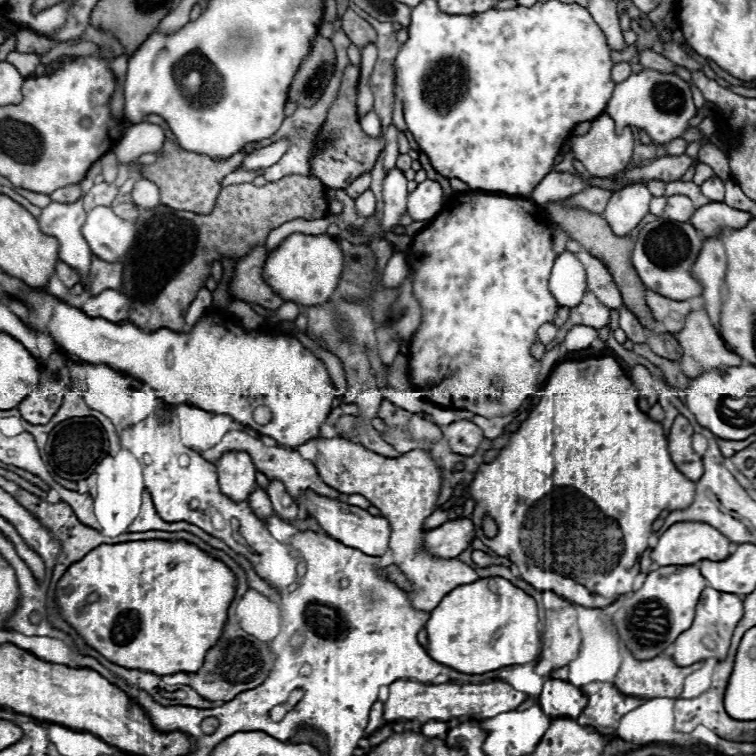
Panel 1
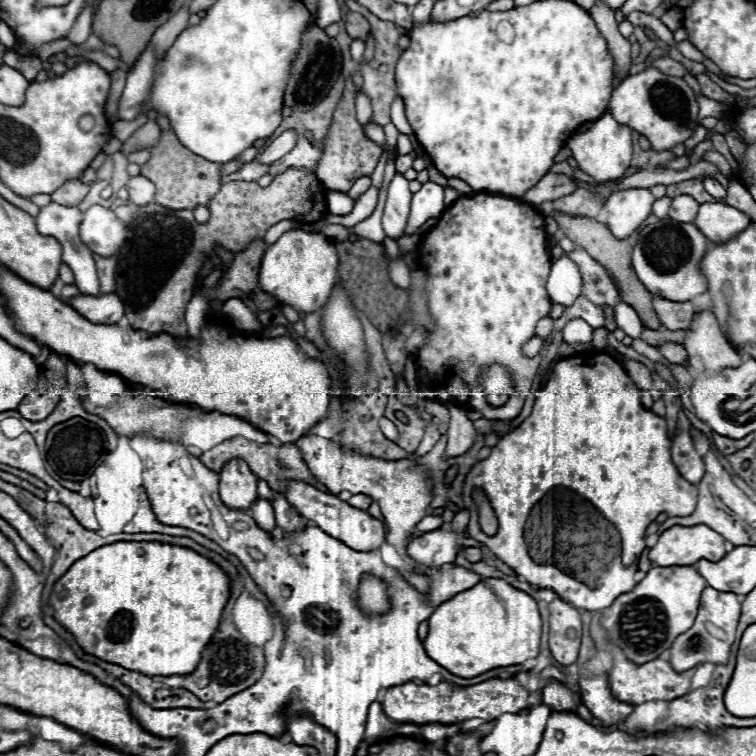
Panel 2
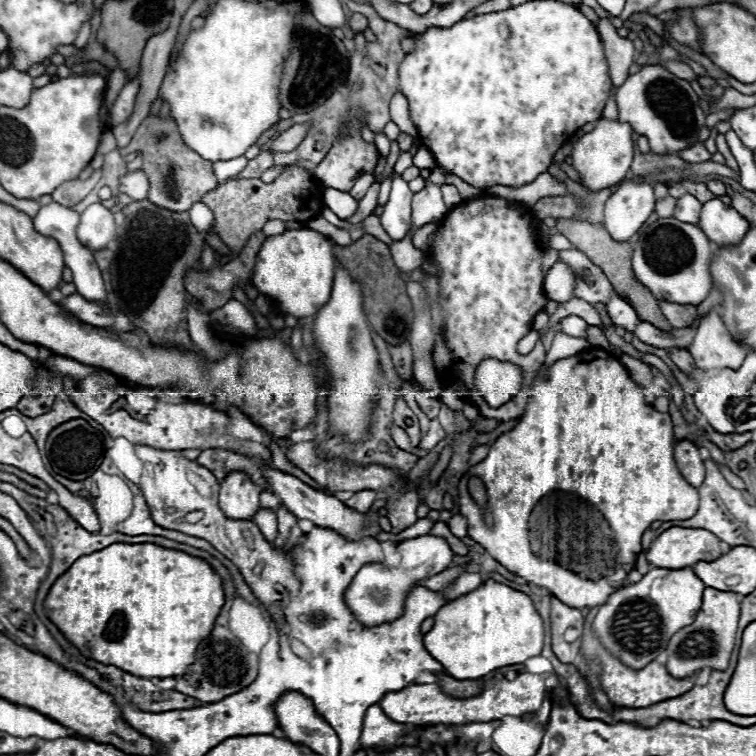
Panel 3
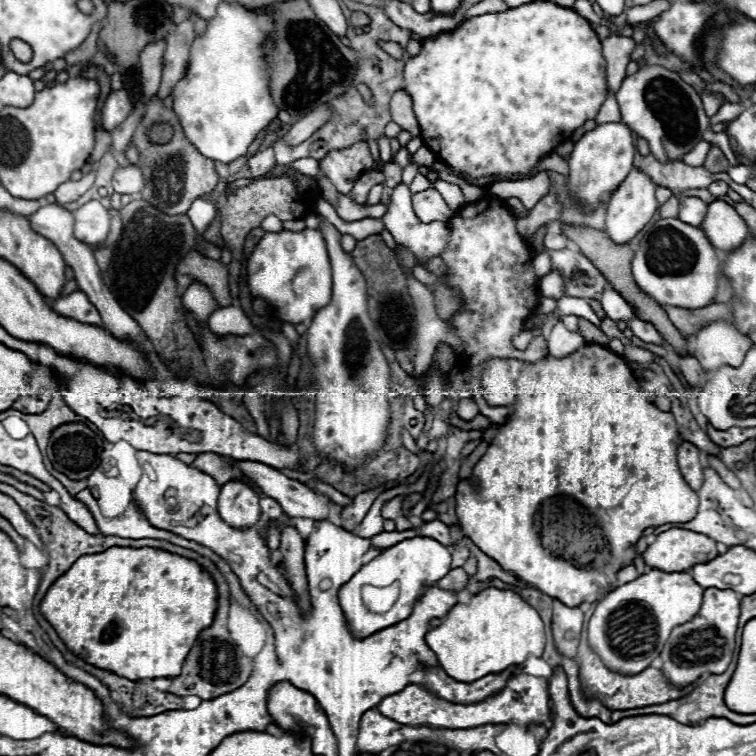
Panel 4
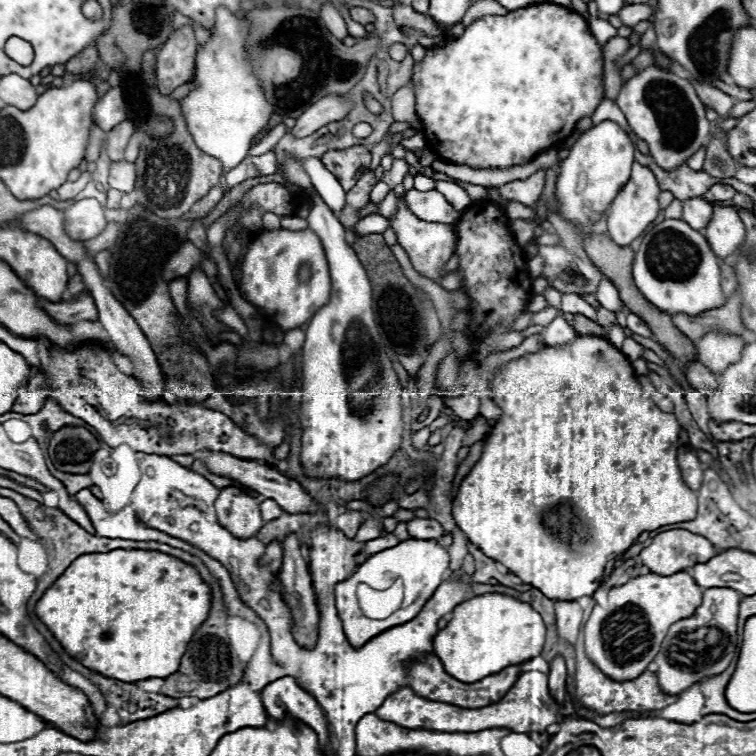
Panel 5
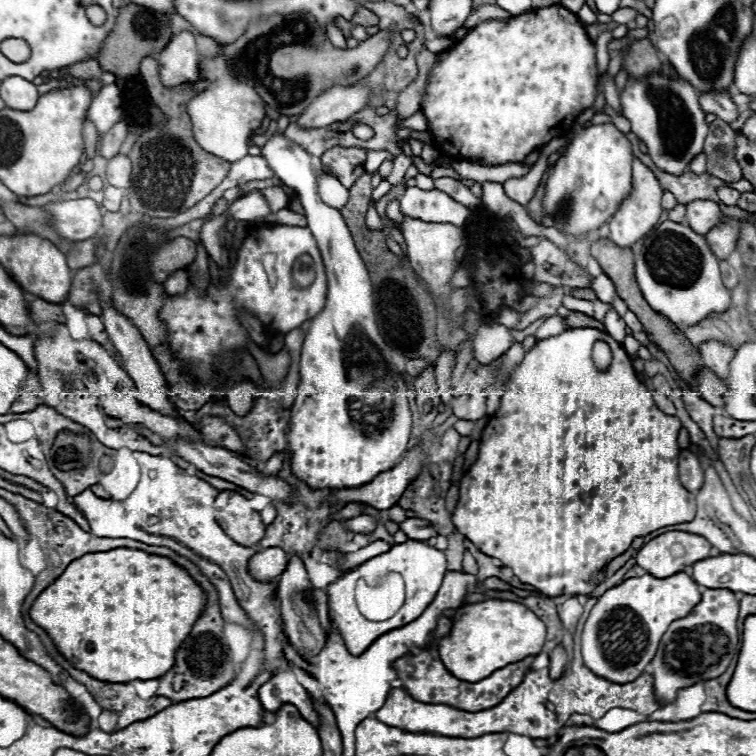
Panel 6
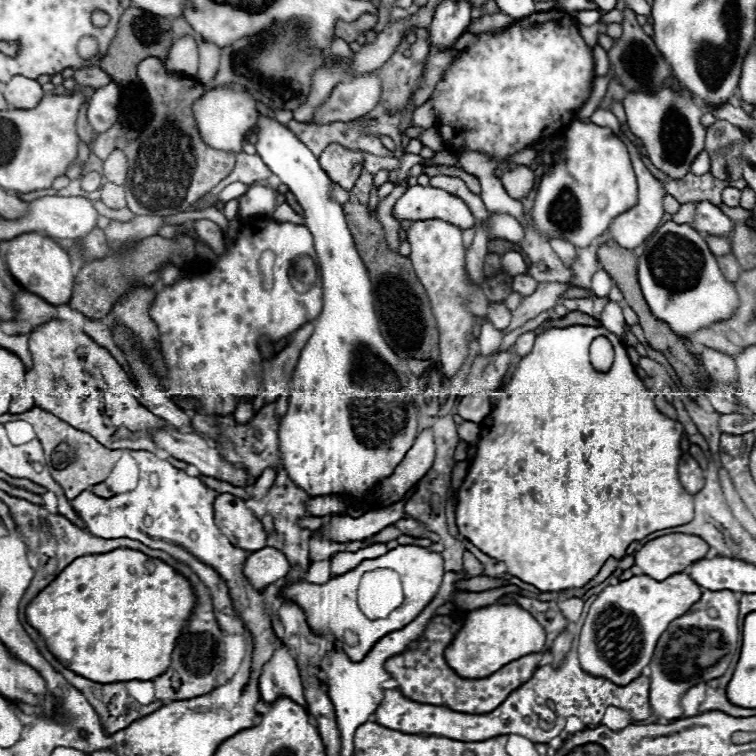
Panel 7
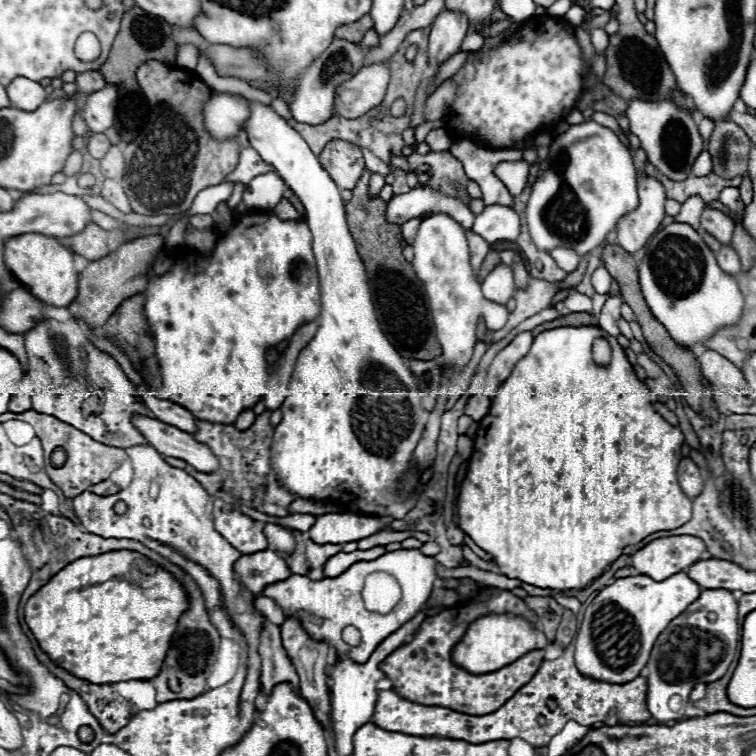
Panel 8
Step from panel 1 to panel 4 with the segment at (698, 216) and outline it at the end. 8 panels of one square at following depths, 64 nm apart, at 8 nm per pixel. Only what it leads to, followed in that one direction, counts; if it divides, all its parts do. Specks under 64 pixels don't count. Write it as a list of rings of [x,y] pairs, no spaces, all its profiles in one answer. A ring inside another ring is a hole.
[[[714,200],[708,204],[706,216],[700,228],[704,230],[712,246],[724,252],[738,248],[748,236],[746,222],[736,214],[736,210],[730,204],[722,200]]]

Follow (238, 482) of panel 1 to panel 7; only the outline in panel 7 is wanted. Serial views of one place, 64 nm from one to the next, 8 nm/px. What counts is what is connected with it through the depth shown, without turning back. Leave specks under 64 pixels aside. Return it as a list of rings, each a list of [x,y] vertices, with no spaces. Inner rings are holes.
[[[218,494],[214,500],[216,526],[238,548],[256,552],[266,546],[266,530],[256,514],[246,506],[246,500],[232,494]]]

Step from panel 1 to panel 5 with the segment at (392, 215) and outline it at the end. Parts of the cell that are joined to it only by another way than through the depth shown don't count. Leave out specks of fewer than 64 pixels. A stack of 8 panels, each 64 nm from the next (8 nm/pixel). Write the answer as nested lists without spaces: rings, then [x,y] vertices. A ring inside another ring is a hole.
[[[398,196],[396,214],[390,216],[388,222],[390,222],[390,228],[396,232],[398,244],[408,252],[408,256],[410,256],[410,260],[412,260],[412,266],[414,266],[420,274],[424,274],[424,276],[428,276],[428,278],[432,278],[432,280],[444,276],[444,274],[442,274],[442,266],[450,260],[450,256],[452,256],[452,252],[454,252],[454,240],[456,240],[456,228],[454,228],[452,224],[424,222],[424,220],[416,218],[416,216],[410,212],[410,208],[406,206],[404,196]]]

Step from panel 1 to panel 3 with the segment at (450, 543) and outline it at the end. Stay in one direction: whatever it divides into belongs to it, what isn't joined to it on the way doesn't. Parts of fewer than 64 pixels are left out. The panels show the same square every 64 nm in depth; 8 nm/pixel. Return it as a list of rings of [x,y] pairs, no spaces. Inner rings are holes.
[[[424,534],[424,536],[412,538],[412,540],[402,540],[398,544],[398,552],[402,554],[402,564],[400,566],[392,568],[392,566],[386,566],[386,564],[368,564],[356,574],[354,582],[350,584],[350,588],[344,594],[346,604],[350,606],[352,614],[364,626],[376,626],[376,624],[384,624],[384,622],[390,622],[390,620],[398,618],[402,614],[402,604],[404,604],[404,598],[406,598],[408,590],[418,586],[418,580],[440,574],[442,570],[446,570],[452,564],[452,558],[454,558],[454,552],[452,552],[450,544],[446,542],[446,538],[432,536],[432,534]],[[370,590],[384,592],[384,598],[376,600],[370,594]]]

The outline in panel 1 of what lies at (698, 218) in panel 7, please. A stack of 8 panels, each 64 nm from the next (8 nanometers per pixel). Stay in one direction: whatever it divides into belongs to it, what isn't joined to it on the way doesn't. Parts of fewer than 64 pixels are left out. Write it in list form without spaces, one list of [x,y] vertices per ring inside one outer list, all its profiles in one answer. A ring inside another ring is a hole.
[[[682,194],[668,196],[668,204],[664,210],[666,218],[676,220],[676,222],[688,222],[692,214],[694,214],[694,206],[692,206],[688,196],[682,196]]]

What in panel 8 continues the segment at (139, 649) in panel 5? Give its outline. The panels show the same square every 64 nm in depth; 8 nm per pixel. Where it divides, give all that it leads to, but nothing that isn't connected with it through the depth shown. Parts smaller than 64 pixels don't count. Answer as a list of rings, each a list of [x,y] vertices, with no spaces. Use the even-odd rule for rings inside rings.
[[[114,550],[112,554],[98,554],[70,562],[28,600],[24,612],[26,624],[40,642],[40,648],[60,668],[92,684],[114,684],[150,680],[160,672],[184,610],[188,610],[188,594],[168,570],[156,566],[142,554],[132,554],[132,550]]]

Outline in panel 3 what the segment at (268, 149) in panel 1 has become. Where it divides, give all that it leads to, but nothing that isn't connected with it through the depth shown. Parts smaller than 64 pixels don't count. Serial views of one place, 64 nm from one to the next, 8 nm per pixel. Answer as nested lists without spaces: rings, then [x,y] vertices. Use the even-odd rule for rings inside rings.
[[[296,124],[296,126],[284,130],[284,132],[270,144],[270,154],[294,150],[294,148],[304,140],[306,132],[308,132],[308,126],[306,126],[306,124]]]

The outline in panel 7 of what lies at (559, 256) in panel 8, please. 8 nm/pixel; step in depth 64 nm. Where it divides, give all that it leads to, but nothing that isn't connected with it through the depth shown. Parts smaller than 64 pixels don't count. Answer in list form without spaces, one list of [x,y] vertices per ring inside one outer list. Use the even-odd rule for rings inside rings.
[[[552,238],[550,244],[552,244],[554,252],[556,252],[556,254],[570,266],[572,260],[574,260],[574,256],[576,256],[576,248],[574,248],[570,242],[564,242],[562,238]]]

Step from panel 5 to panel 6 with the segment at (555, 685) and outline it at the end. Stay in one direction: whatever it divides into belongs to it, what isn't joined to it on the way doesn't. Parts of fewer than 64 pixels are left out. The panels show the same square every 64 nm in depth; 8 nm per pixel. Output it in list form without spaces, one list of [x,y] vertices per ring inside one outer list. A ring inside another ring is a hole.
[[[560,648],[554,650],[554,652],[550,652],[550,678],[552,680],[562,678],[564,668],[566,668],[566,654]]]

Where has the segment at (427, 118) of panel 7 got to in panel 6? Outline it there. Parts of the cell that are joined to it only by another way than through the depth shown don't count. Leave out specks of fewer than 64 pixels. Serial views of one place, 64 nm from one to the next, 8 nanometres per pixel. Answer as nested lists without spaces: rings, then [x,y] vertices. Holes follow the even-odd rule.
[[[416,112],[414,116],[402,120],[398,124],[400,128],[410,128],[410,130],[418,130],[418,132],[426,132],[428,130],[428,124],[426,124],[426,116],[422,112]]]

